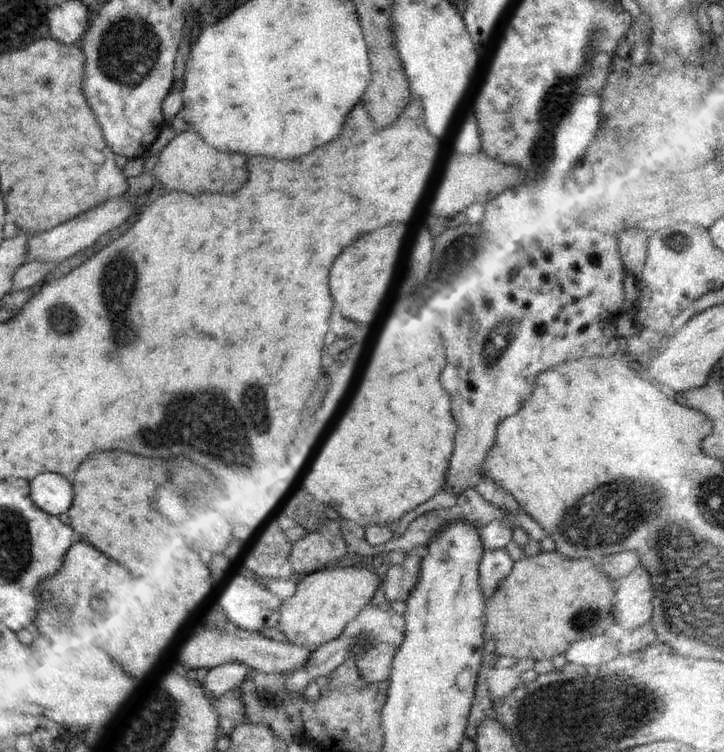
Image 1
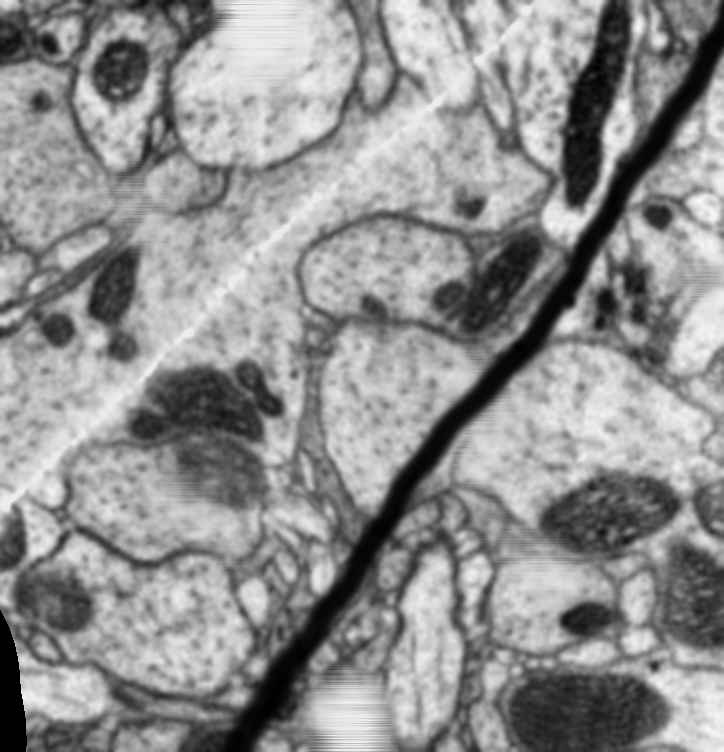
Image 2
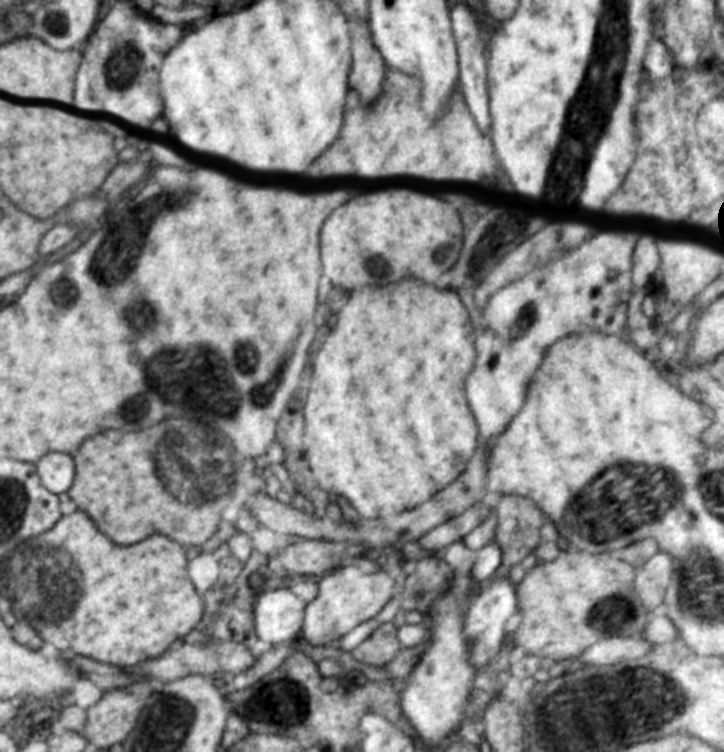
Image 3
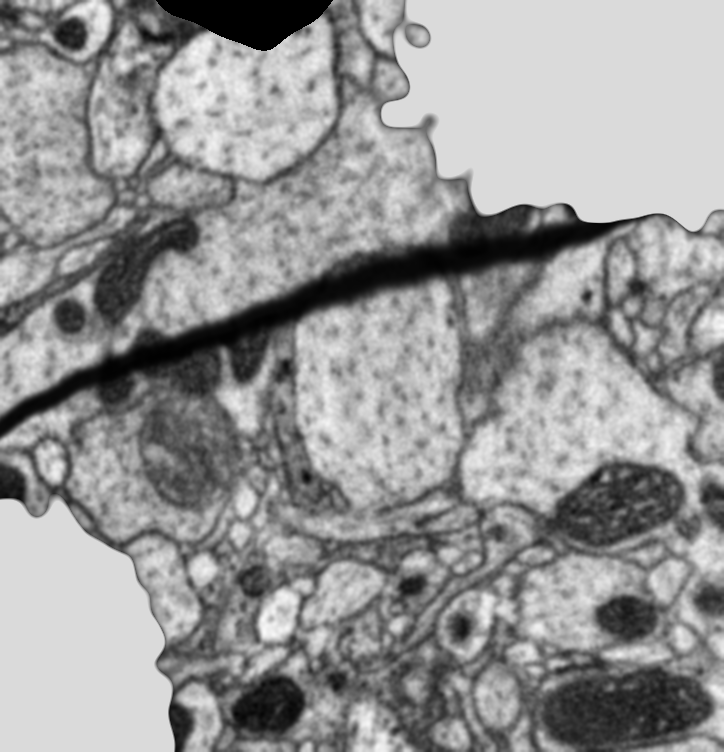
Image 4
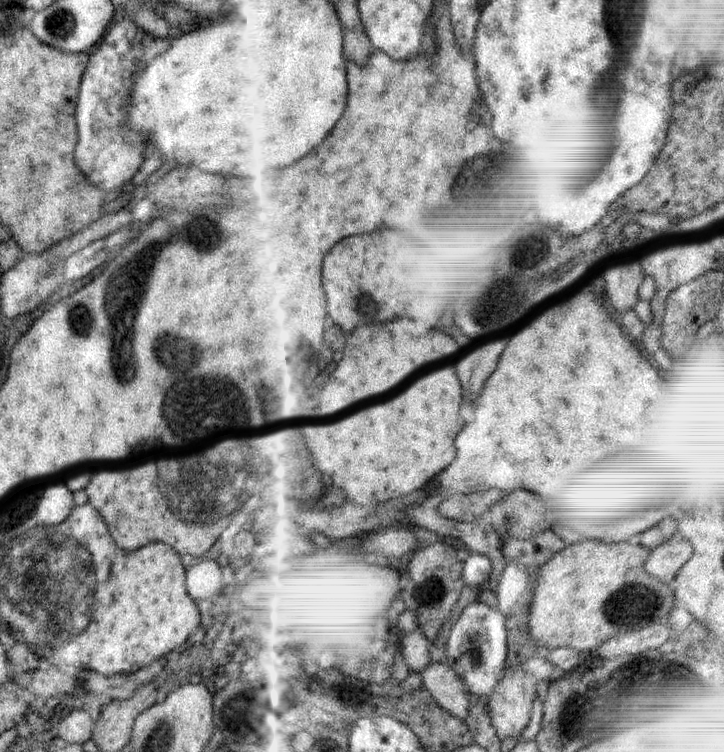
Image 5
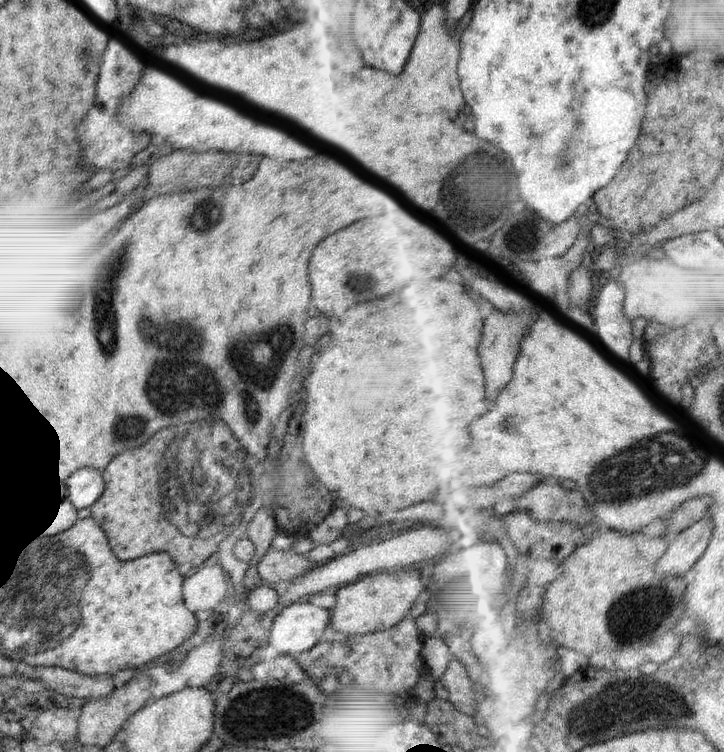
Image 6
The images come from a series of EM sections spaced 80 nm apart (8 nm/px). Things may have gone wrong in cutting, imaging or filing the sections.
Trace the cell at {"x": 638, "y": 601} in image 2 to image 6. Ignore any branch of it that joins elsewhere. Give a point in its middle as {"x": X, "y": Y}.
{"x": 687, "y": 550}

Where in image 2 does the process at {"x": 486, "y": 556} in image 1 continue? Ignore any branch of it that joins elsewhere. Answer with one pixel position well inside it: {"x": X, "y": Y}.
{"x": 473, "y": 579}

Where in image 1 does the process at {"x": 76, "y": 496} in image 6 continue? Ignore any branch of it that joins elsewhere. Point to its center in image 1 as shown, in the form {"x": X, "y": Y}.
{"x": 53, "y": 494}

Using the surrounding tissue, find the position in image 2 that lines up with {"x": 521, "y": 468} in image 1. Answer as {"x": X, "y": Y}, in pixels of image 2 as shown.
{"x": 497, "y": 470}

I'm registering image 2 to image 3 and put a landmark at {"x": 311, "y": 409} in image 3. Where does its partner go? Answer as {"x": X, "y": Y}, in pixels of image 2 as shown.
{"x": 328, "y": 422}

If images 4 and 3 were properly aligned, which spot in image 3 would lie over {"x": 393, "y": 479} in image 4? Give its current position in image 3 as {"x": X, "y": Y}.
{"x": 406, "y": 479}

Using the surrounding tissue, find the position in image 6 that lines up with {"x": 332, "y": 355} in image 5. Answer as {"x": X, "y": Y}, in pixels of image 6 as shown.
{"x": 316, "y": 341}

